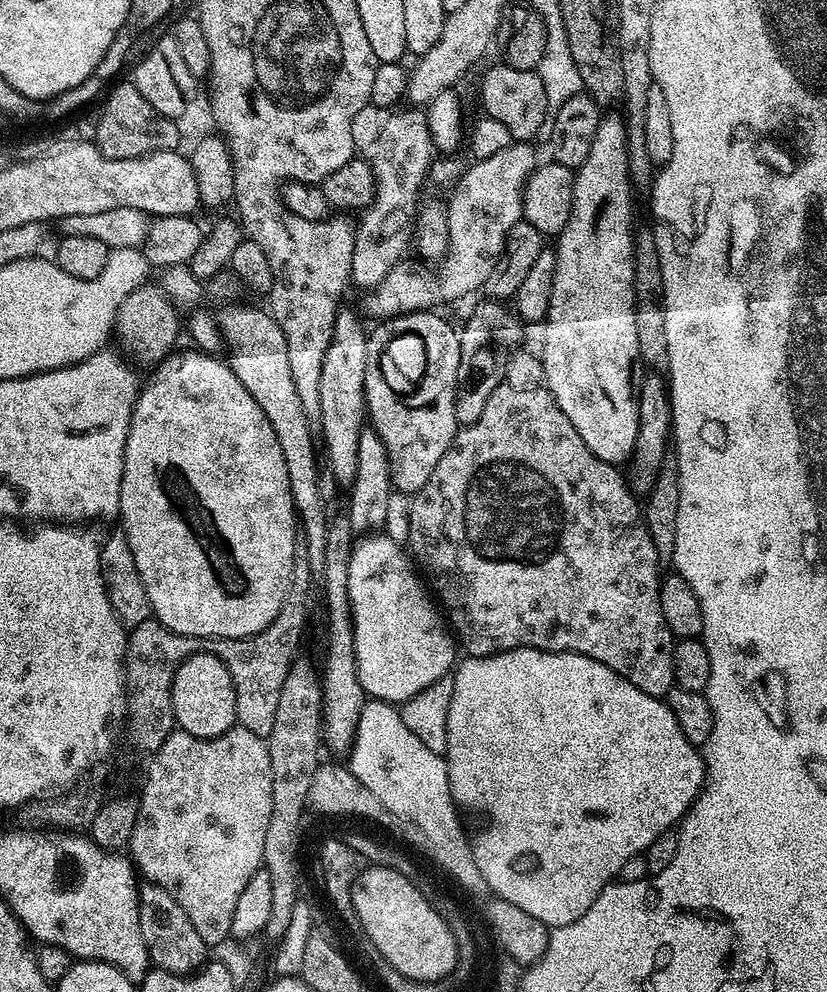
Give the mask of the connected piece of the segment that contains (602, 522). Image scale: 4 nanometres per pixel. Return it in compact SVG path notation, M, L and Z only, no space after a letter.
M502 382L486 398L486 410L482 410L482 418L478 422L461 427L452 445L442 454L438 466L434 466L434 474L426 478L426 486L418 490L408 506L407 547L412 547L411 555L416 555L415 563L428 571L432 579L430 588L442 605L443 615L454 633L461 649L465 648L468 656L492 656L496 652L505 652L511 648L537 648L543 652L577 652L591 660L602 662L610 670L614 670L623 680L628 680L638 690L657 698L667 697L674 687L674 670L672 669L672 650L674 637L670 626L666 626L666 618L662 618L660 605L660 557L656 553L648 527L644 521L641 501L636 501L628 486L625 473L615 464L599 460L582 442L578 430L562 414L562 406L552 397L547 387L534 390L514 390L506 382Z

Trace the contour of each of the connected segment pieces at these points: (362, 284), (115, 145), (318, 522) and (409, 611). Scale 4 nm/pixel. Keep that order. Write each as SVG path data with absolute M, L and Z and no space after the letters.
M408 106L405 112L398 111L388 114L393 116L386 117L376 132L370 155L376 192L371 204L363 209L360 224L355 225L351 283L363 290L377 288L382 278L405 259L404 251L407 248L409 251L413 243L416 210L422 199L420 187L434 157L427 113L416 106Z
M135 83L116 84L112 89L108 88L103 100L104 109L96 124L94 143L106 158L138 158L149 156L152 152L170 152L181 147L180 128L176 125L179 123L173 117L158 114L158 110L154 110L154 106L142 98Z
M237 302L229 303L227 306L221 307L219 310L220 318L218 316L218 331L220 333L220 338L223 347L226 349L228 347L229 356L226 356L226 363L229 368L232 369L232 373L238 378L238 382L242 382L242 386L246 386L246 390L250 390L250 398L254 398L254 402L258 402L258 406L262 406L262 414L266 414L266 418L270 418L270 426L274 430L274 438L278 438L278 446L282 450L282 458L286 458L286 474L290 474L290 490L292 491L292 501L296 507L298 513L298 524L302 529L302 540L303 543L308 546L308 562L312 565L313 569L320 570L324 567L323 550L326 547L326 530L328 526L328 521L324 520L322 516L322 505L321 499L318 496L318 486L319 480L322 477L321 470L316 469L316 452L318 456L318 448L312 445L312 430L314 432L313 425L308 422L306 418L306 413L302 408L301 399L298 398L297 389L293 383L293 375L290 374L289 367L289 355L286 350L286 339L284 339L282 330L279 329L278 322L274 320L268 310L263 307L260 308L243 308L242 305L236 304Z
M378 534L369 535L372 536L369 540L361 539L355 545L348 563L348 593L352 607L358 682L371 699L399 705L453 671L458 660L458 644L453 633L446 627L445 617L438 611L429 589L420 585L420 580L416 577L417 569L410 563L405 549L395 544L387 534L374 535Z

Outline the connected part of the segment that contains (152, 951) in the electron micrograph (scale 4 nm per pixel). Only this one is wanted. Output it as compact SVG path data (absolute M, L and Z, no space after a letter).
M145 883L140 888L140 925L149 961L159 971L191 976L203 968L209 959L210 946L202 942L190 918L186 918L186 910L182 910L182 906L178 906L178 902L174 902L174 898L170 898L170 894L156 884Z

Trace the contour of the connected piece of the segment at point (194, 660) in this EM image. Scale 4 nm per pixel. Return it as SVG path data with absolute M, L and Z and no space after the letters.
M195 651L180 663L172 679L172 716L177 720L179 731L189 732L203 740L220 736L236 724L236 699L234 686L226 666L214 654Z

